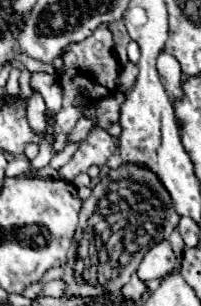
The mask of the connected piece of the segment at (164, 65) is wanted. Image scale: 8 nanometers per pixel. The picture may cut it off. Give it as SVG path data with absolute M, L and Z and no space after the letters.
M161 53L161 57L157 59L157 71L161 75L161 81L167 89L167 93L173 97L173 99L181 99L183 97L183 89L181 89L181 67L179 67L179 61L175 57L169 57L167 53Z

